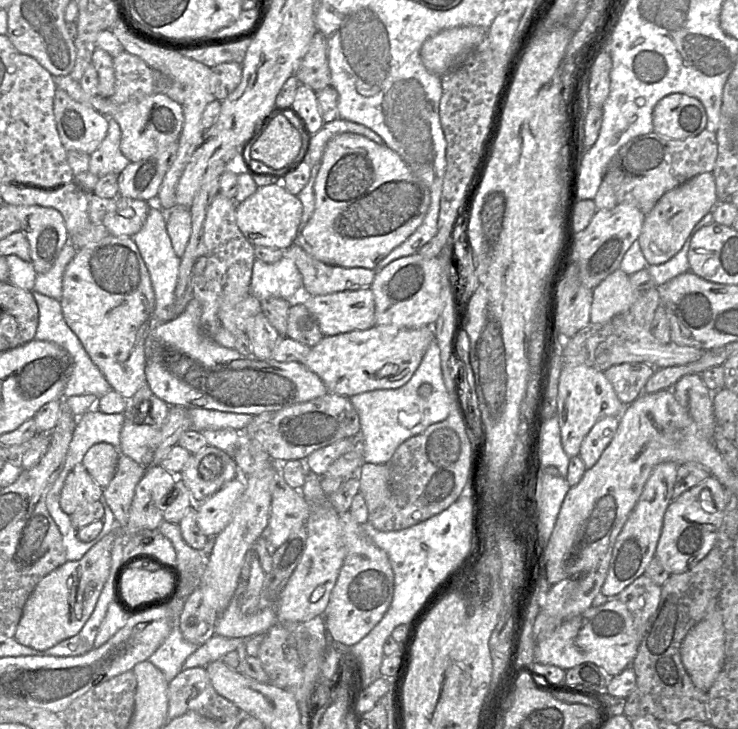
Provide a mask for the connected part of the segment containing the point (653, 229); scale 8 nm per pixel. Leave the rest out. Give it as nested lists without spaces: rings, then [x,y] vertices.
[[[712,172],[701,173],[666,192],[646,215],[638,237],[642,253],[649,265],[660,265],[675,256],[683,247],[694,226],[718,204]]]

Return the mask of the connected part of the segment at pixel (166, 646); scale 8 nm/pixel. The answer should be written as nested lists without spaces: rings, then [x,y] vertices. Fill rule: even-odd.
[[[174,625],[167,638],[148,660],[163,673],[170,683],[182,671],[185,660],[197,648],[198,646],[183,638],[179,625]]]

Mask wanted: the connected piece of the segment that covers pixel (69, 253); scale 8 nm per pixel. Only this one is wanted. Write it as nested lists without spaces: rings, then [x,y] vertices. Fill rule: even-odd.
[[[68,241],[62,248],[52,268],[43,274],[37,274],[34,291],[59,300],[62,296],[62,280],[65,269],[75,256],[76,248]]]

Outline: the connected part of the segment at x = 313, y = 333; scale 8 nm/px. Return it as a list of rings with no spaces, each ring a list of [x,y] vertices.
[[[305,304],[290,306],[286,336],[309,347],[315,346],[324,337],[315,316]]]

